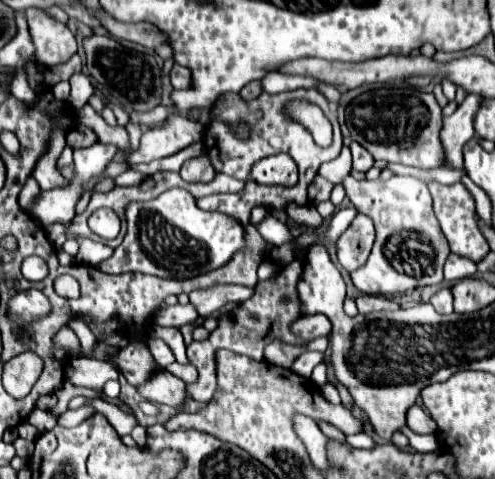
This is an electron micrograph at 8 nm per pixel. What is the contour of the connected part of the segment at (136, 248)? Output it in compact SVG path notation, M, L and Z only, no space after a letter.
M183 188L165 190L165 194L149 202L131 202L127 206L127 236L115 254L101 262L101 272L123 274L141 272L161 278L193 278L225 266L233 254L245 244L243 226L221 212L205 212L197 208L195 198Z

